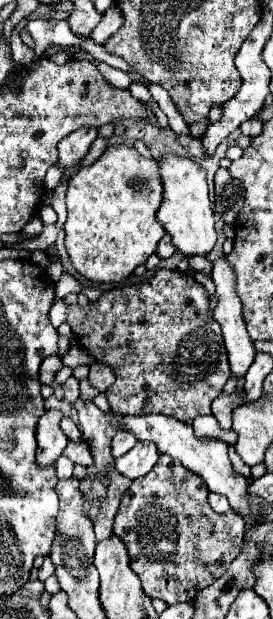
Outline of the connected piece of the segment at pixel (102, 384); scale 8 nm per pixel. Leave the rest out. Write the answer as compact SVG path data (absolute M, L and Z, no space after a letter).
M92 364L90 366L90 376L88 376L88 382L98 388L100 392L106 392L112 384L114 384L114 372L106 366L106 364Z

